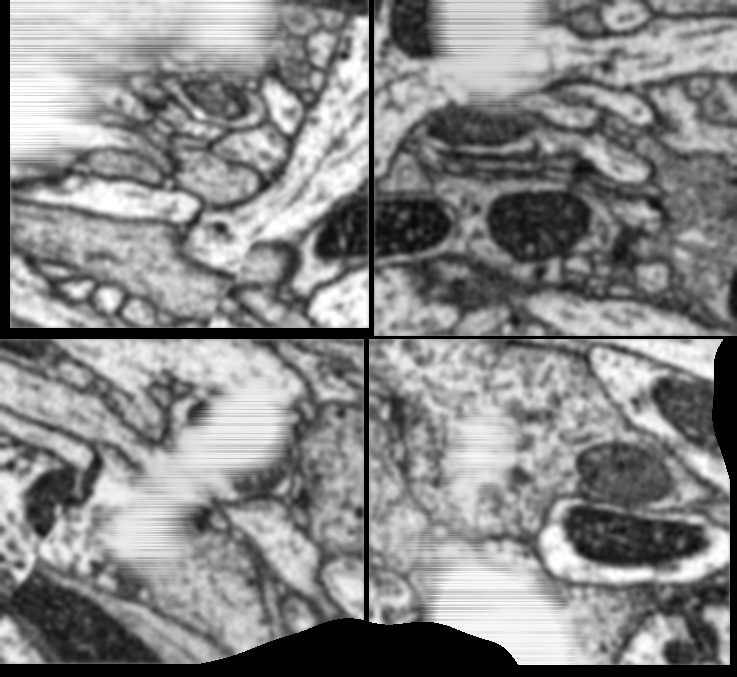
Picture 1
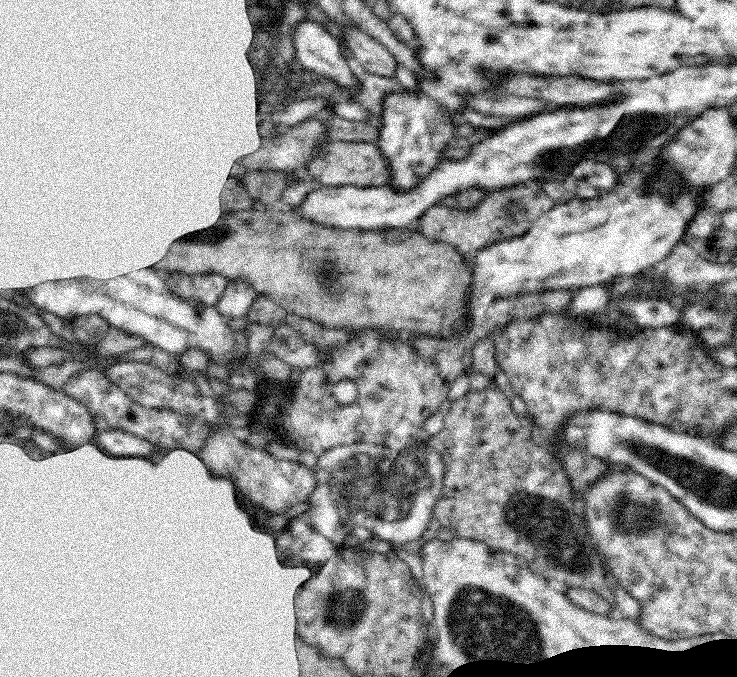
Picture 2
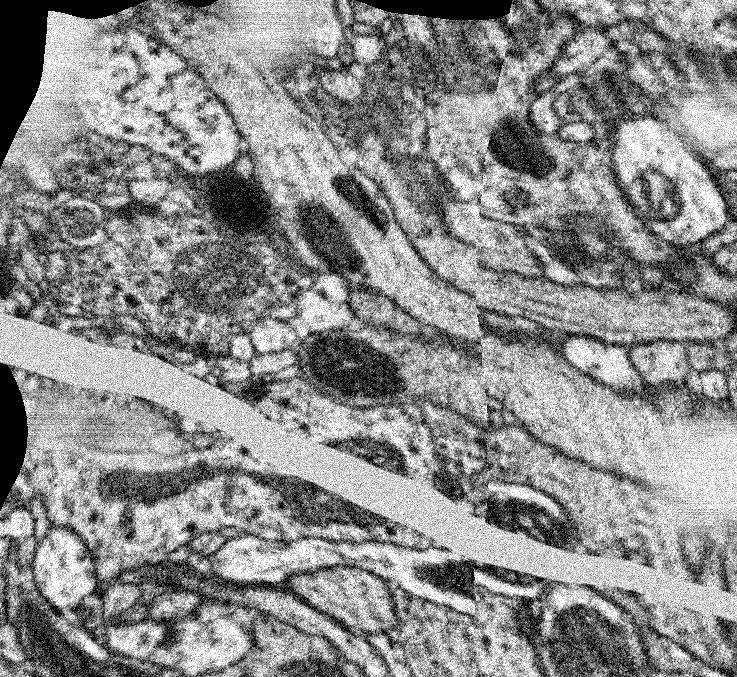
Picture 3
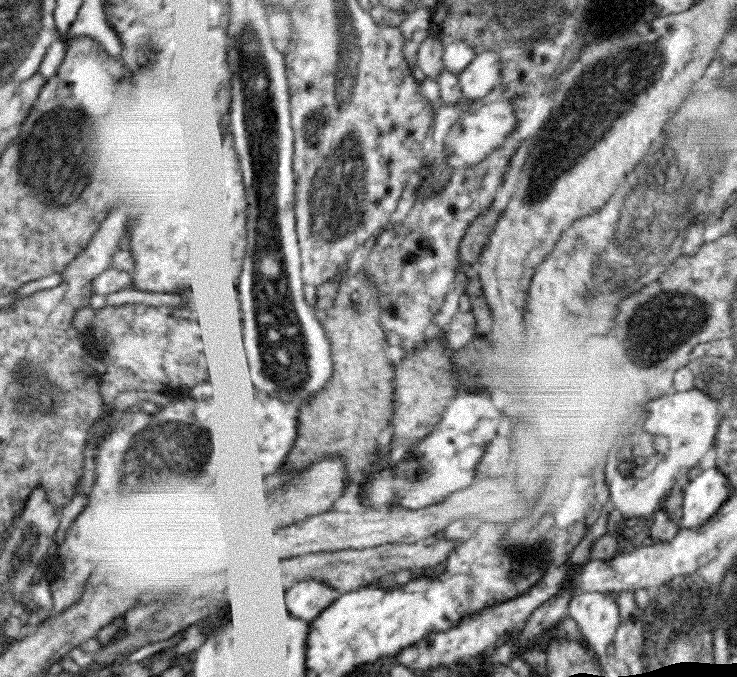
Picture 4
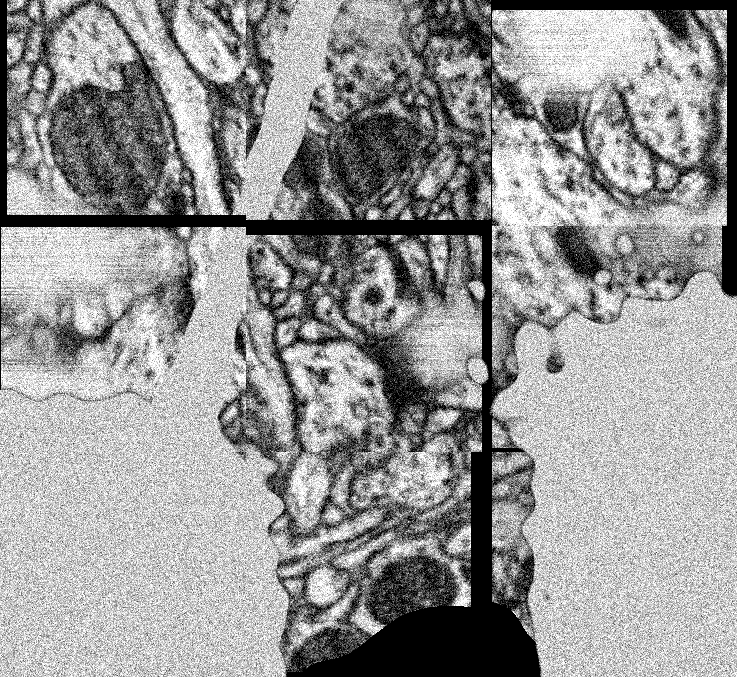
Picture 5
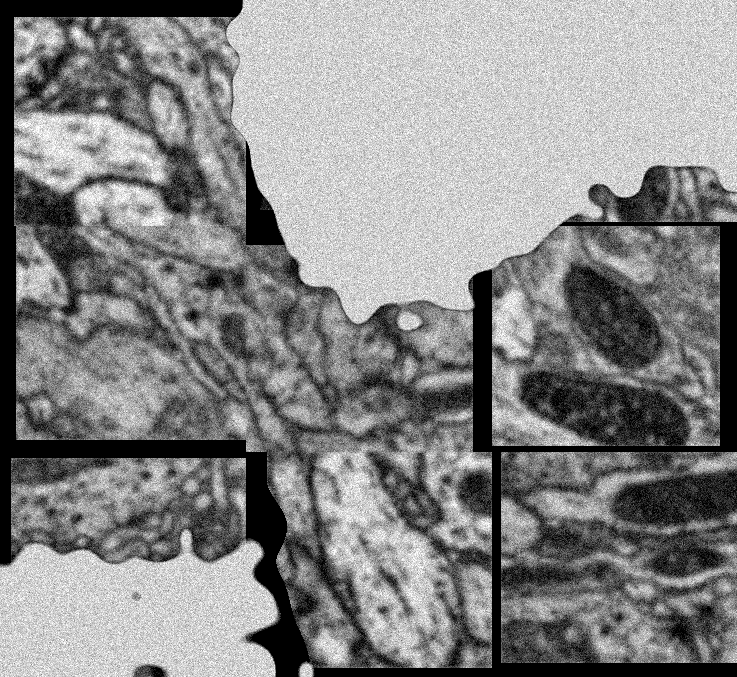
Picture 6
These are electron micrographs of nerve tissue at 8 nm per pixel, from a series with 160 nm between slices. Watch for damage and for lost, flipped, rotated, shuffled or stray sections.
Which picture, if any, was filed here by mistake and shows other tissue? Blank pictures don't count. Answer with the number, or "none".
5

